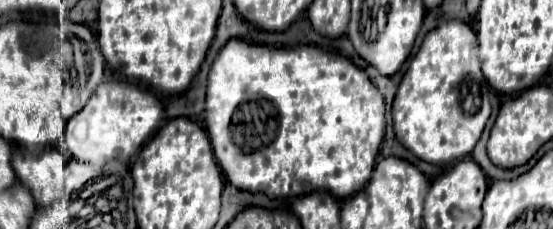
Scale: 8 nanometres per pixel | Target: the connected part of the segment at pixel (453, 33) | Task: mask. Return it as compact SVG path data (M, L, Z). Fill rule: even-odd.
M460 20L442 22L426 34L398 86L392 116L398 142L416 158L448 166L468 156L490 118L490 86L484 82L478 60L478 40L472 28Z

